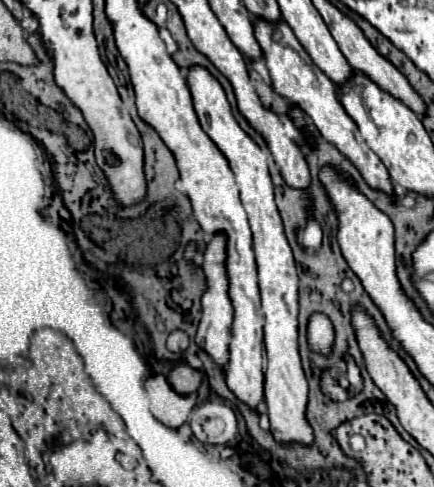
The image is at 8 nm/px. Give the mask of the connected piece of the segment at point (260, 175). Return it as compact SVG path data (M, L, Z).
M190 67L186 71L186 79L190 85L194 109L202 129L216 143L222 155L228 159L230 169L236 175L240 201L248 213L248 221L254 237L254 255L258 265L258 285L260 285L262 315L264 315L264 345L268 355L264 395L268 401L270 431L276 437L276 441L284 441L284 443L298 441L298 443L310 445L314 441L314 433L304 415L306 401L308 401L308 381L298 353L298 273L296 273L296 261L288 245L278 207L274 203L274 185L268 173L266 153L240 129L240 125L232 115L224 89L204 67Z

